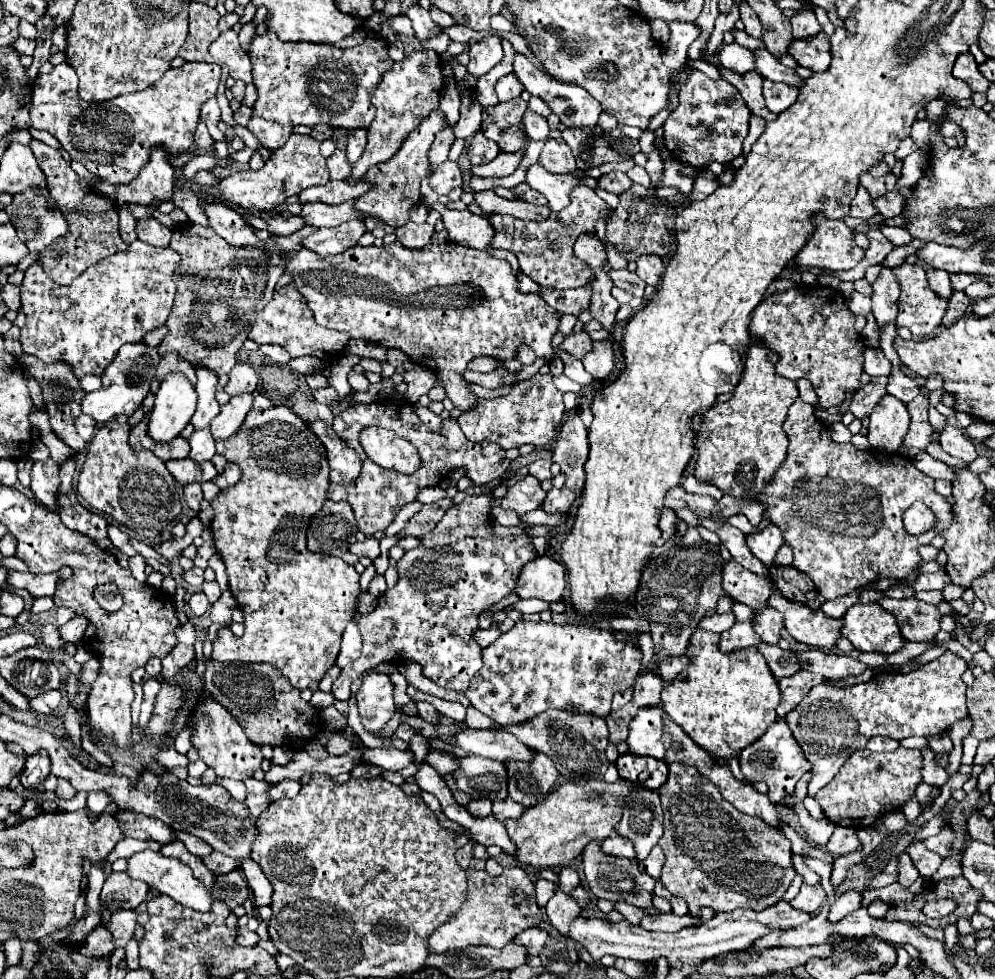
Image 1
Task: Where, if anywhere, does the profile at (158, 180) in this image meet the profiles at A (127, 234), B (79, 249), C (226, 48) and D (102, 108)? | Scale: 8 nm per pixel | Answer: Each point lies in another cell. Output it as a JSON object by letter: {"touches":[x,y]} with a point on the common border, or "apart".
{"A":{"touches":[125,201]},"B":{"touches":[104,195]},"C":"apart","D":{"touches":[140,167]}}

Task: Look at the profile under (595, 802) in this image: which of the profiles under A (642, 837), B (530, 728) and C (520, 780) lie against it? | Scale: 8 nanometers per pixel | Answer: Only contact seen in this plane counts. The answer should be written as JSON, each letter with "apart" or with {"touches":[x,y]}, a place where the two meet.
{"A":{"touches":[622,808]},"B":{"touches":[582,780]},"C":{"touches":[545,798]}}

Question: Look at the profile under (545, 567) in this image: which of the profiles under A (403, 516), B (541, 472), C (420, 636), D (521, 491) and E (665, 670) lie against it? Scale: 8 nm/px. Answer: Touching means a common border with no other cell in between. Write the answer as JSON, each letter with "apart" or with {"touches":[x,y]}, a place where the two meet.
{"A":"apart","B":"apart","C":{"touches":[520,571]},"D":"apart","E":"apart"}

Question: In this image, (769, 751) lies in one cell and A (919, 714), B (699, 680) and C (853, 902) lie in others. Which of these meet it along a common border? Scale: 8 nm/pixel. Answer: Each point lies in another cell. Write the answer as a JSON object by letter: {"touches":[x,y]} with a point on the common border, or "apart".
{"A":{"touches":[797,742]},"B":{"touches":[758,737]},"C":"apart"}

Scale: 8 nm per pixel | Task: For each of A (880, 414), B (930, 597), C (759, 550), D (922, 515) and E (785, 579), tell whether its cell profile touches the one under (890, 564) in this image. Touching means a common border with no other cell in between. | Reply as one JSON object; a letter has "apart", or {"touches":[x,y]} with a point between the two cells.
{"A":{"touches":[882,453]},"B":"apart","C":{"touches":[780,530]},"D":{"touches":[921,532]},"E":{"touches":[804,573]}}

